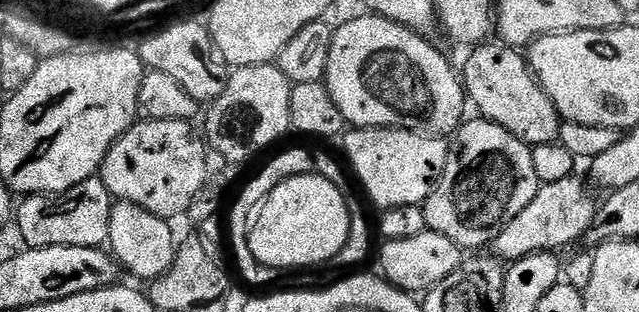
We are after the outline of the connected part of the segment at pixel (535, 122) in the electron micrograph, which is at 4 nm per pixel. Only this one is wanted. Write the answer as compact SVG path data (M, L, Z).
M505 45L490 46L477 48L466 63L464 86L473 110L475 107L481 118L508 129L512 137L524 141L532 149L555 142L564 120L539 83L538 76L531 71L527 56Z

